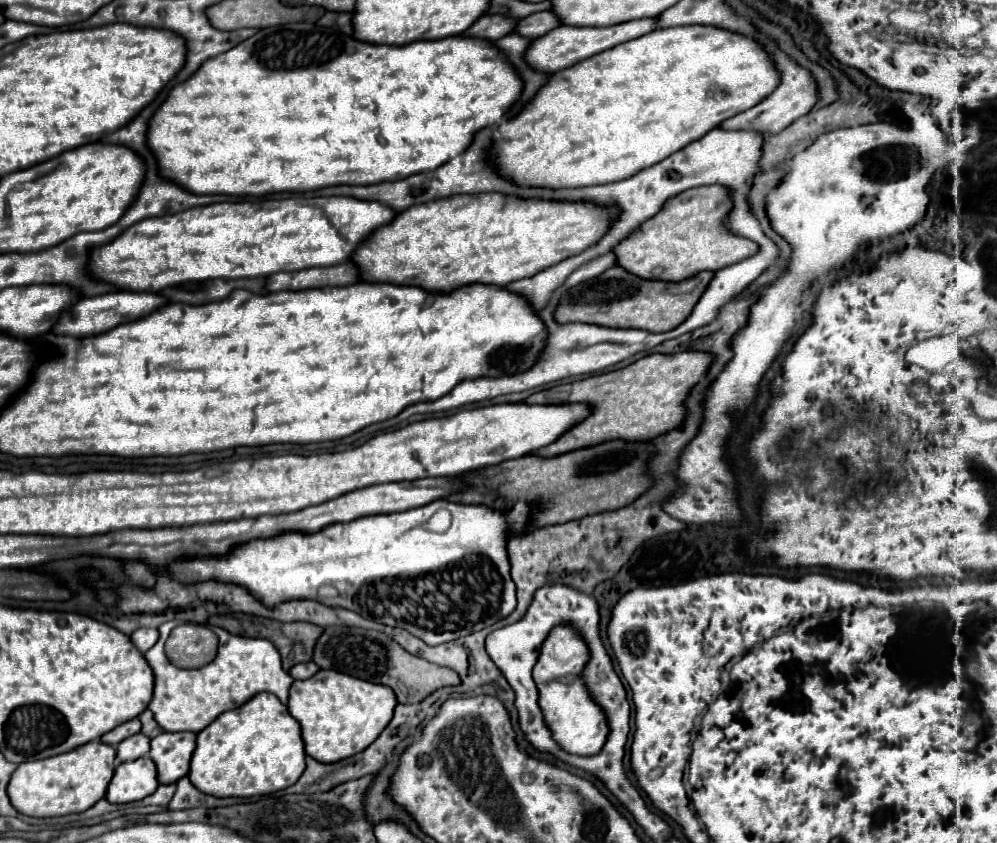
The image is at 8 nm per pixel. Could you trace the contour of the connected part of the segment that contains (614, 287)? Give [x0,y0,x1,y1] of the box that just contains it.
[554,265,714,333]

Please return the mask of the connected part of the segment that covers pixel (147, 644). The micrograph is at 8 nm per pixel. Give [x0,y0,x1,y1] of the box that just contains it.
[130,629,158,653]

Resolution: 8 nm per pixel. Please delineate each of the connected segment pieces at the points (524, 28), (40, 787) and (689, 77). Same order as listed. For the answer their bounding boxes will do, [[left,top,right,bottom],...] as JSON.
[[514,11,560,39],[8,741,116,817],[492,25,780,187]]

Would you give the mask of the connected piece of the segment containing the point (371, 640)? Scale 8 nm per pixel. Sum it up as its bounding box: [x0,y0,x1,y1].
[314,625,462,705]

